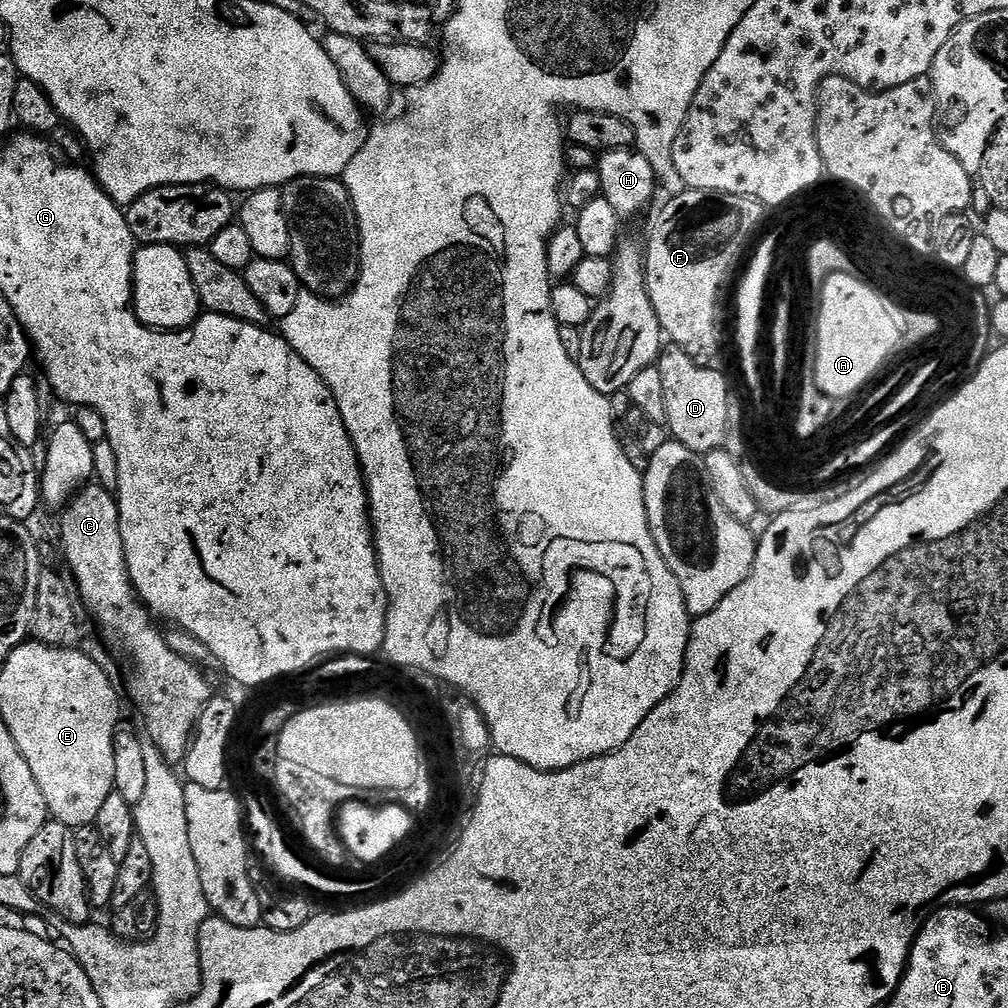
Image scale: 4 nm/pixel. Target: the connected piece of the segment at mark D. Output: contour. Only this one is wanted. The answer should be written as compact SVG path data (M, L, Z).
M675 346L669 347L661 355L658 361L658 367L662 370L662 383L666 389L666 427L674 437L675 443L685 444L690 450L701 454L707 454L715 448L725 447L729 439L729 427L733 423L732 404L728 401L728 380L707 363L690 358L682 348Z

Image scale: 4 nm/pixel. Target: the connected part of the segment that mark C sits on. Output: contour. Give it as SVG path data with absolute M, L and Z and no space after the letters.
M99 482L89 483L80 489L78 495L63 509L60 520L60 540L64 543L64 556L72 567L70 573L78 596L92 611L96 624L104 628L104 636L116 648L121 648L132 659L132 673L128 676L128 688L148 723L148 732L154 743L160 747L159 754L172 762L180 762L187 757L194 739L196 725L204 709L212 703L214 693L212 684L204 677L205 669L179 656L167 645L165 633L156 629L157 621L150 615L149 609L142 603L128 571L128 561L124 551L124 533L120 523L120 506L115 495Z

